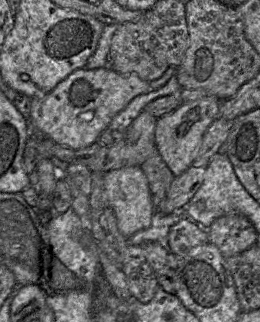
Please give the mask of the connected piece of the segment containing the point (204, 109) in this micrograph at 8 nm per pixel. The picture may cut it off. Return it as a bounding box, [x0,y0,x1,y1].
[156,95,221,177]

